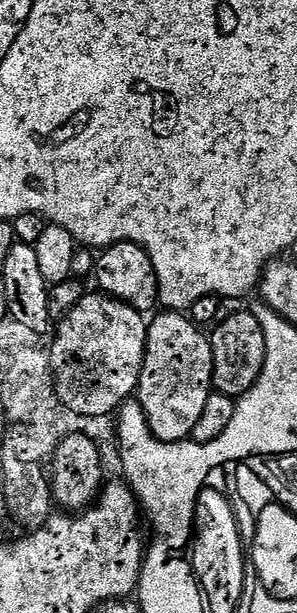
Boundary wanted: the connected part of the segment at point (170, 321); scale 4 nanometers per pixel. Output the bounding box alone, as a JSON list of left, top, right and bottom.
[135,311,213,441]

